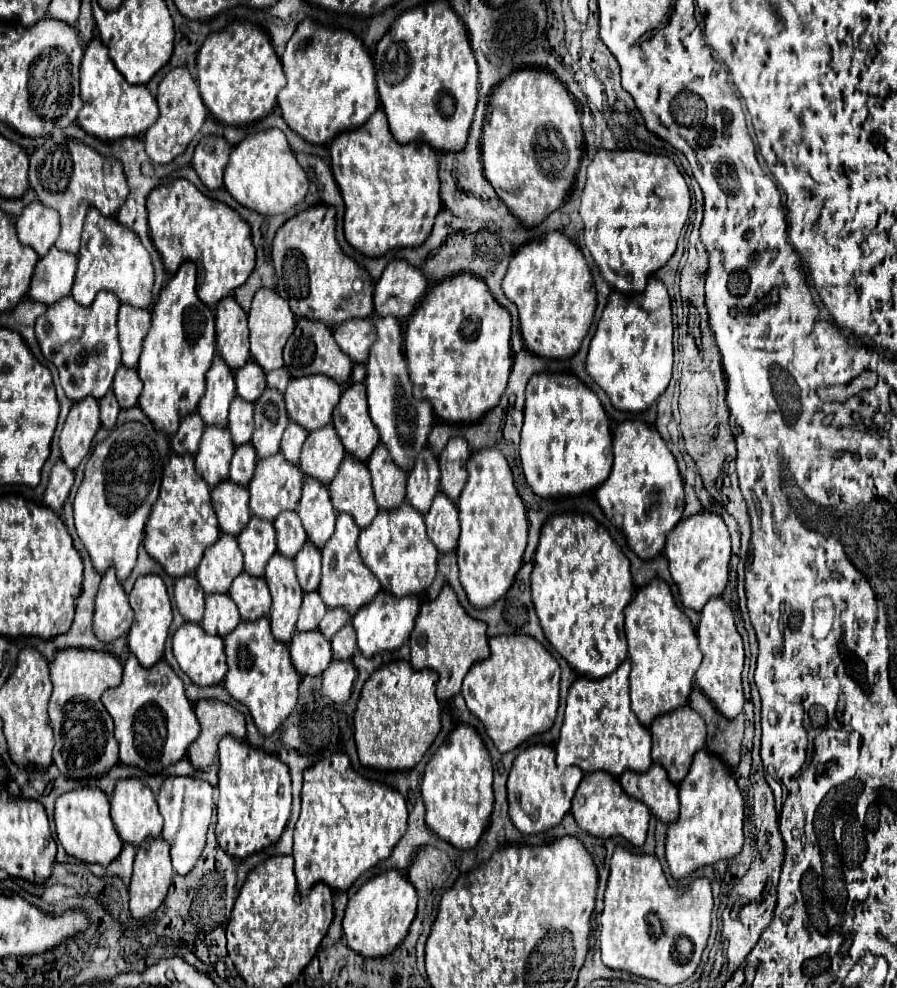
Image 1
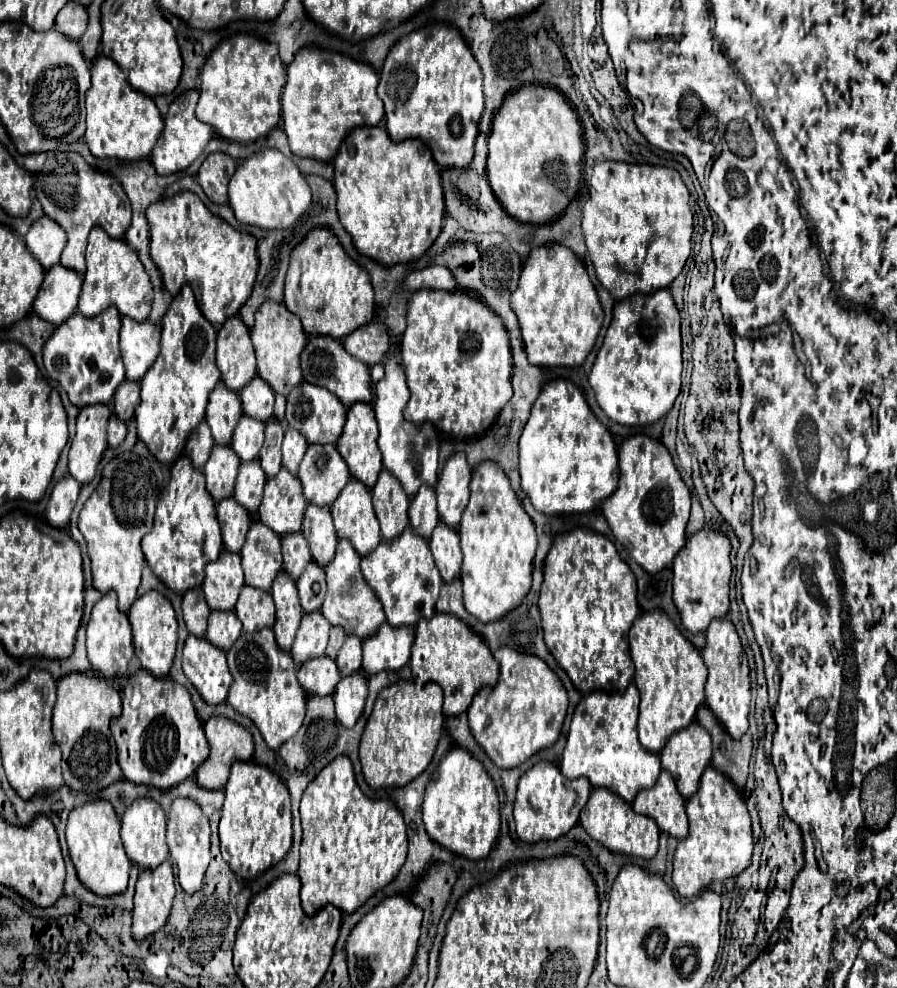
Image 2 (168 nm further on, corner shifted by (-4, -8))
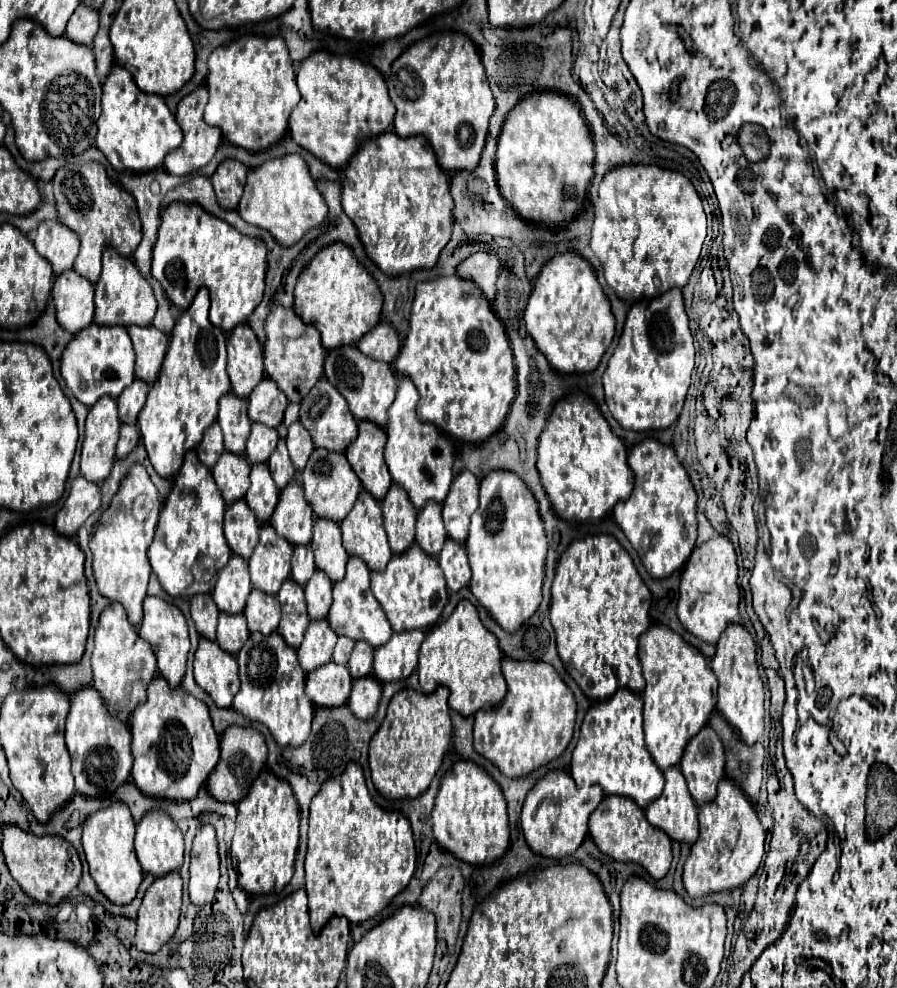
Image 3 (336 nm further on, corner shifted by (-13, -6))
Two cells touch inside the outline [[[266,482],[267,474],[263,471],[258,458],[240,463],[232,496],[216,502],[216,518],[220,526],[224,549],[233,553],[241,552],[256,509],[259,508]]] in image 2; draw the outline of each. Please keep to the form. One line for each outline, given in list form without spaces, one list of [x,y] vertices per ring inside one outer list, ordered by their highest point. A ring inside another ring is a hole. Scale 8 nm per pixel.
[[[258,458],[242,462],[240,463],[232,497],[238,500],[243,508],[248,509],[250,514],[255,515],[266,482],[267,474],[263,471]]]
[[[231,496],[216,502],[216,518],[220,526],[224,549],[240,553],[254,515]]]

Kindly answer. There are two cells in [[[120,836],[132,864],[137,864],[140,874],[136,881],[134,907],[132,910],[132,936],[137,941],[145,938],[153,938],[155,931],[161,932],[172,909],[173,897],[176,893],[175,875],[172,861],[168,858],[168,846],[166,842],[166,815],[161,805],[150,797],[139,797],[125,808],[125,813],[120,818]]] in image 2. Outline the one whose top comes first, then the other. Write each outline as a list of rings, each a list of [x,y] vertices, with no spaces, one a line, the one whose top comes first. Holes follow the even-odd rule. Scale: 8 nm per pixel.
[[[139,797],[125,808],[120,818],[120,836],[132,864],[137,864],[140,870],[151,869],[168,860],[166,842],[166,815],[161,805],[150,797]]]
[[[171,860],[151,869],[140,870],[136,881],[134,907],[132,910],[132,936],[137,941],[153,938],[155,931],[161,932],[172,909],[173,897],[176,893],[175,875]]]

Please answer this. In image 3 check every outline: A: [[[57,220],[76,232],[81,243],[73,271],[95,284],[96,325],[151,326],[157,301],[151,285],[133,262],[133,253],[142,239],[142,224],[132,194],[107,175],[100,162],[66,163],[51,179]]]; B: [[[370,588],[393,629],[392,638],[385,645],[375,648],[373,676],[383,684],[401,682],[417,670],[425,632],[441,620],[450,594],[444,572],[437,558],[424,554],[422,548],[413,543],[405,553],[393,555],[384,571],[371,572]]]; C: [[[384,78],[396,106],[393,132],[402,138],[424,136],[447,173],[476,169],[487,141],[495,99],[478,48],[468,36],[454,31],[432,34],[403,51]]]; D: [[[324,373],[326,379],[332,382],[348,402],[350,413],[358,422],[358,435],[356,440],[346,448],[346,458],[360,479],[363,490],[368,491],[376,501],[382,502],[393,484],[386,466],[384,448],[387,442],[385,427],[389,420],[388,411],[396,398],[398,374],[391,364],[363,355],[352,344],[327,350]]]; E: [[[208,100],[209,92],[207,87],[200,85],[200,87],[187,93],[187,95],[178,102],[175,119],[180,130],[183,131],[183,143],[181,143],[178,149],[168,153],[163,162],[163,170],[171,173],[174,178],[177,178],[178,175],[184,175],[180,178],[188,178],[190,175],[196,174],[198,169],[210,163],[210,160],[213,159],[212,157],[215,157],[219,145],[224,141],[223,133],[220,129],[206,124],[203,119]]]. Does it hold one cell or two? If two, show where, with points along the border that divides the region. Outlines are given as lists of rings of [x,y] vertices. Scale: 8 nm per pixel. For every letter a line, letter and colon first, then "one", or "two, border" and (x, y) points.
A: two, border (132, 258), (119, 254), (113, 248), (106, 248), (102, 252), (100, 274), (95, 284)
B: two, border (393, 632), (407, 629), (419, 629), (424, 632)
C: one
D: two, border (358, 422), (370, 420), (384, 428)
E: one

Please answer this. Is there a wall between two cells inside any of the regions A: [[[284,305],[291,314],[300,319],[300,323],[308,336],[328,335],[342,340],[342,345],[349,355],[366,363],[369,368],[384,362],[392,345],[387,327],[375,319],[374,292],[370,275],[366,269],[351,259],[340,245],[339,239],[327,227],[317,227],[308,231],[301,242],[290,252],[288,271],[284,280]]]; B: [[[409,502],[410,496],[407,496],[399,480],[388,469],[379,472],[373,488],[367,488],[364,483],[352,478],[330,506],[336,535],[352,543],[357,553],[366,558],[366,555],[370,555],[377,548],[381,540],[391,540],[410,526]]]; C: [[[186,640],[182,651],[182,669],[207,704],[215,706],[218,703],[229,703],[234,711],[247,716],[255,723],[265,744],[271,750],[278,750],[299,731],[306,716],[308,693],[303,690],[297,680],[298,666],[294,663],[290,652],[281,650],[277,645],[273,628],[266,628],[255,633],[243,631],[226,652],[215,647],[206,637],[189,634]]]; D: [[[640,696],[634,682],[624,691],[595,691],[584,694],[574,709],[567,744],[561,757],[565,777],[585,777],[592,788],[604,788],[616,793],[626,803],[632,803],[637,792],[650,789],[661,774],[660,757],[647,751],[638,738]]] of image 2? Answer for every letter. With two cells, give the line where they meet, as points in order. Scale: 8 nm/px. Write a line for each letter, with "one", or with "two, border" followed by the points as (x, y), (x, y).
A: two, border (374, 319), (359, 326), (341, 339)
B: two, border (370, 488), (372, 507), (379, 523), (380, 537), (382, 539)
C: two, border (226, 652), (225, 658), (232, 678), (225, 697), (226, 701)
D: one

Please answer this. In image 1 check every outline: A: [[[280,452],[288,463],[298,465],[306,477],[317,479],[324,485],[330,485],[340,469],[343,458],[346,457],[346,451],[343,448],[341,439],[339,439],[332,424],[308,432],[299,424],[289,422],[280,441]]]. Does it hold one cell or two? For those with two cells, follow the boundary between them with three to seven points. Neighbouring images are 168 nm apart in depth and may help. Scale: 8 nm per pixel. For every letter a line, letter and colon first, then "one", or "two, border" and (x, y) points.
A: two, border (308, 432), (299, 453), (298, 464)

